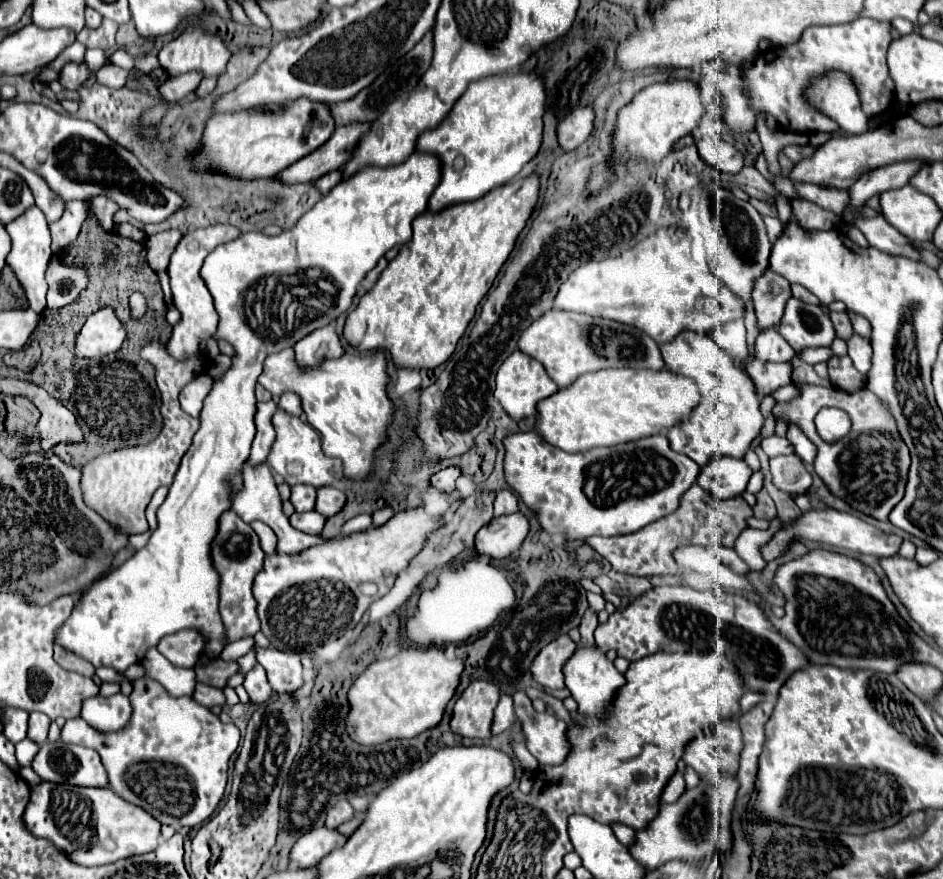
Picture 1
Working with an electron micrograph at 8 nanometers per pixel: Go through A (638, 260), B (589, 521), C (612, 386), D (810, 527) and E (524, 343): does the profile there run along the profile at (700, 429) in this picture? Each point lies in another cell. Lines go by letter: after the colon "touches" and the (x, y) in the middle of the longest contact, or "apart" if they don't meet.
A: touches (682, 331)
B: touches (681, 453)
C: touches (698, 394)
D: apart
E: touches (661, 356)

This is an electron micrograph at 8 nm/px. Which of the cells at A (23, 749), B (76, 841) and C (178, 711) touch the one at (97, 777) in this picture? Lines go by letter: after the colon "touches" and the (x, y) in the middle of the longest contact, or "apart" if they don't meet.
A: touches (35, 754)
B: touches (74, 785)
C: touches (95, 751)

